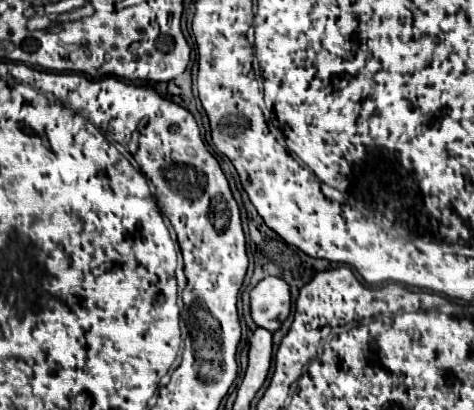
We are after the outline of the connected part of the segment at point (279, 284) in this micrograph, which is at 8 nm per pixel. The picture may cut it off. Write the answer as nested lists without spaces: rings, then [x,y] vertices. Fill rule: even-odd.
[[[279,277],[261,279],[249,293],[251,299],[251,319],[261,329],[271,329],[273,333],[281,327],[291,311],[289,285]]]

